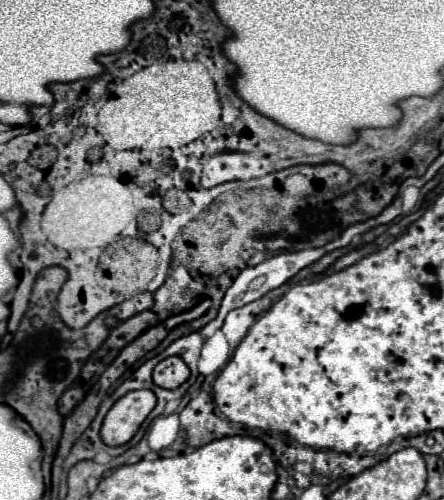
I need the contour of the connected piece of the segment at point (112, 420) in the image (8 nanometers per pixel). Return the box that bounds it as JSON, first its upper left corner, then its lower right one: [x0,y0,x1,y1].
[100,390,156,446]

